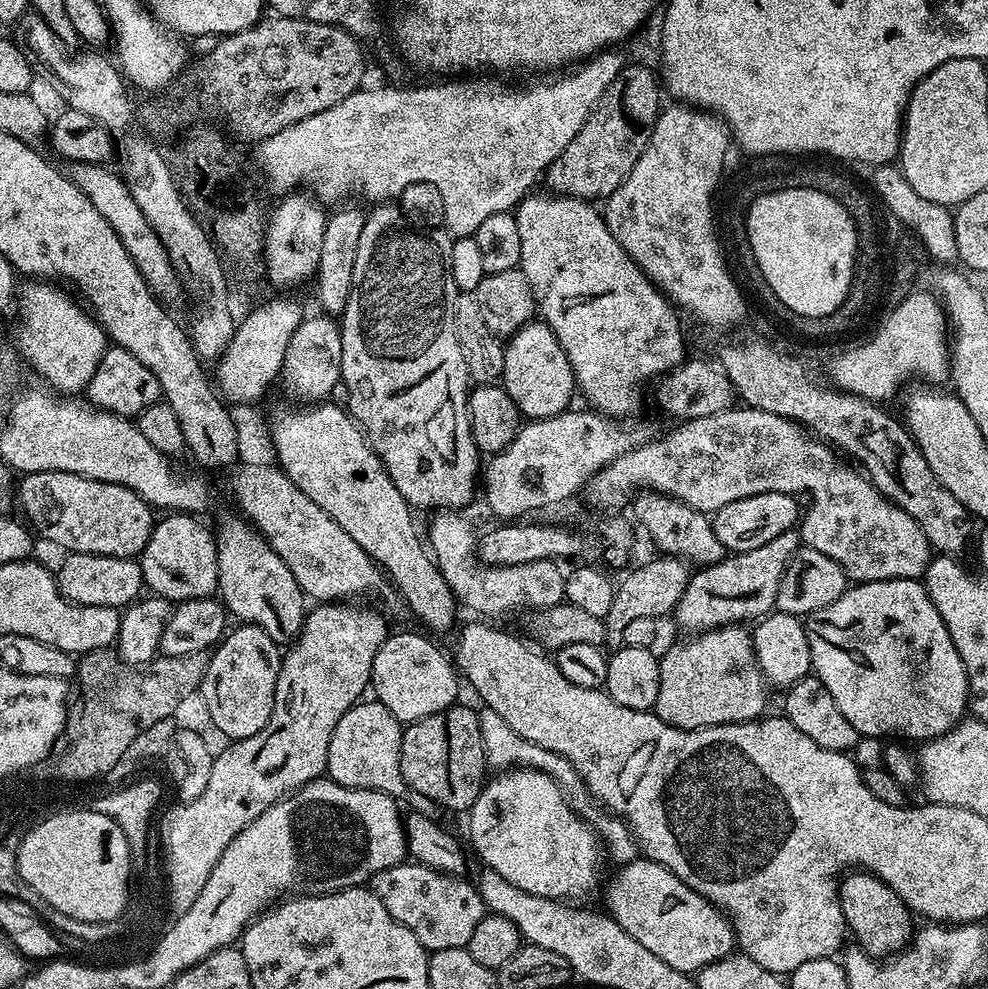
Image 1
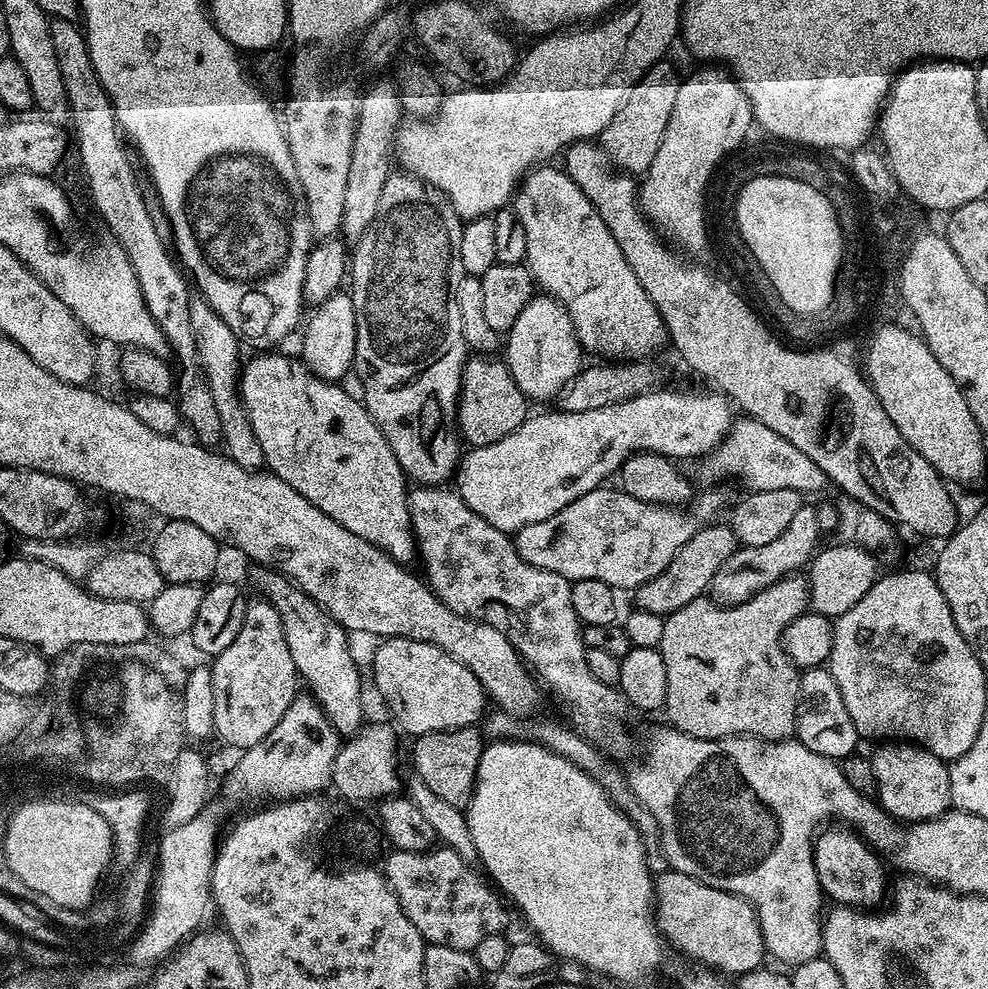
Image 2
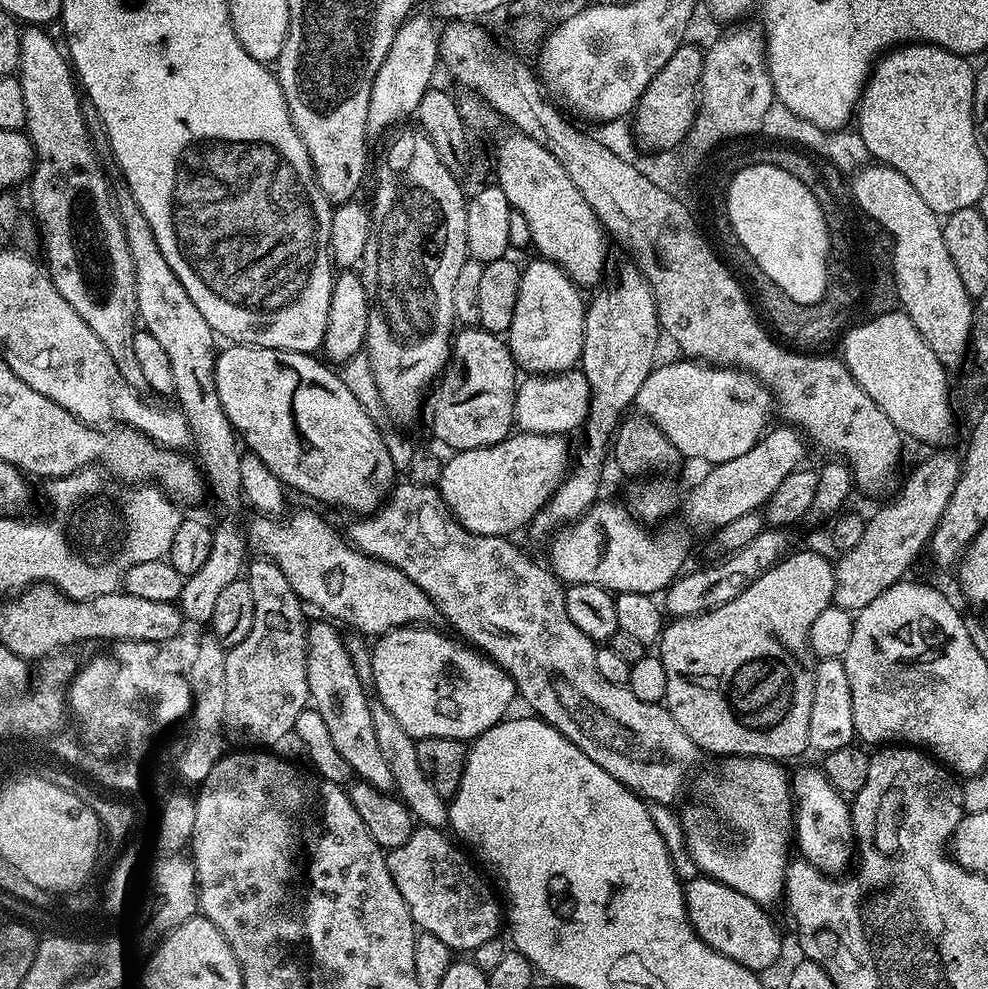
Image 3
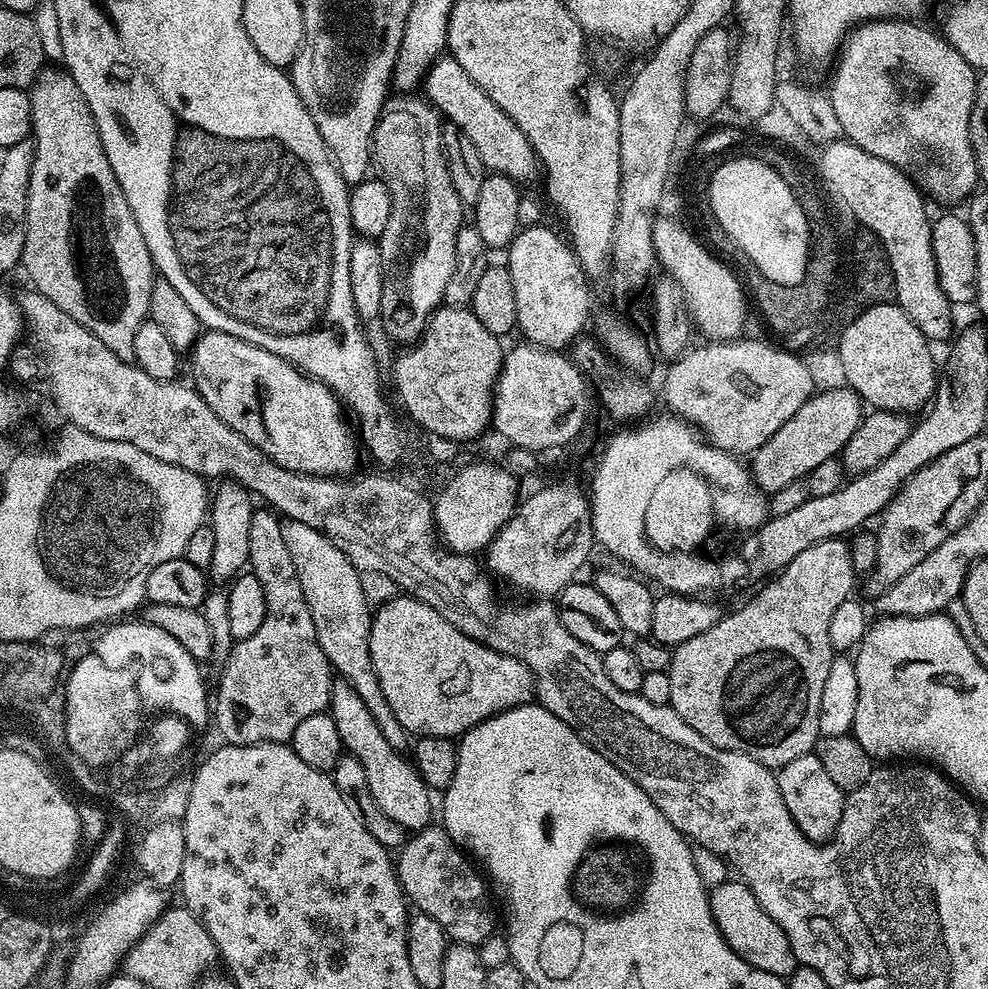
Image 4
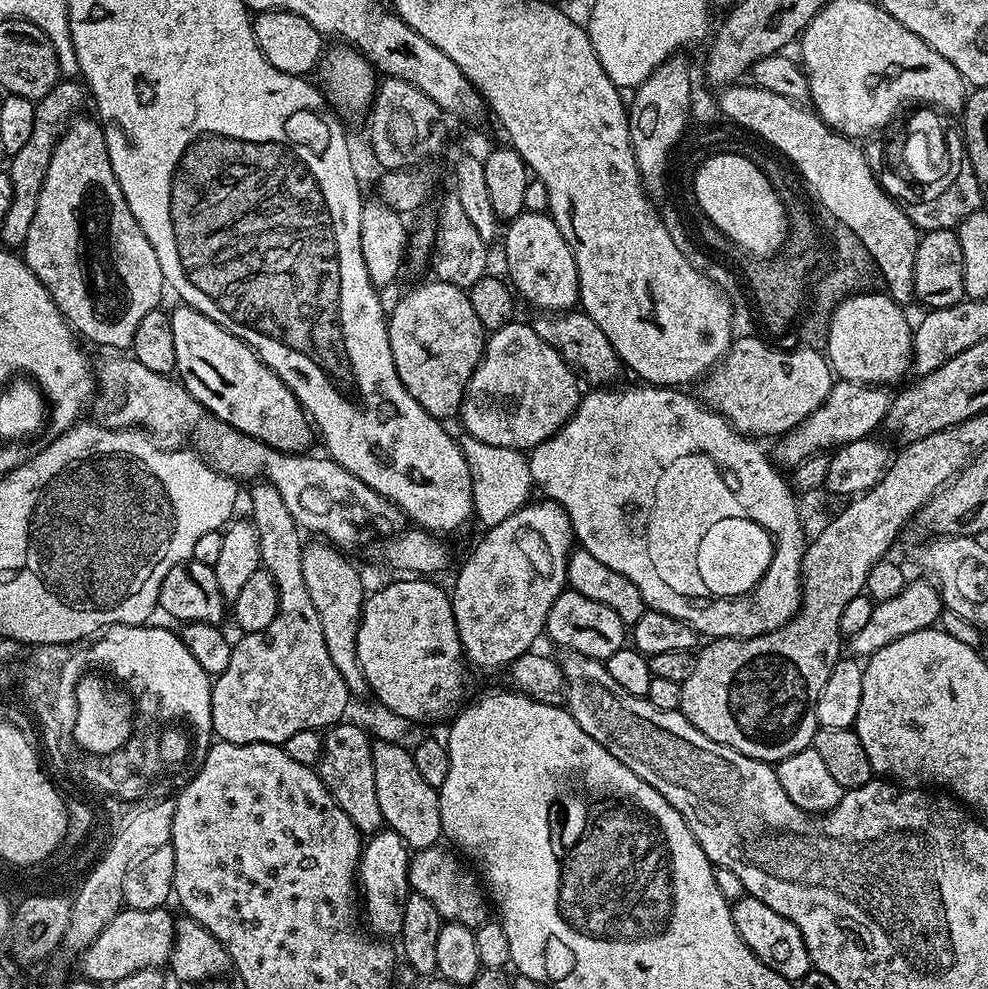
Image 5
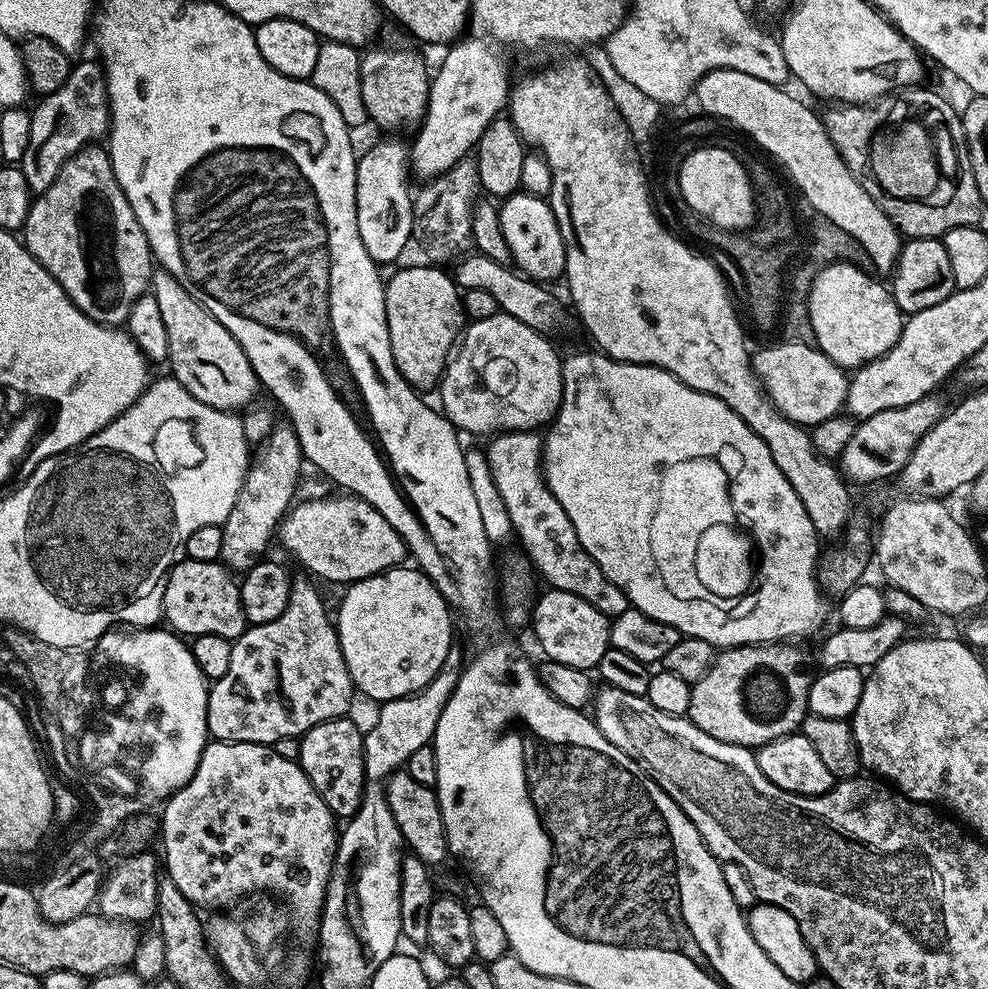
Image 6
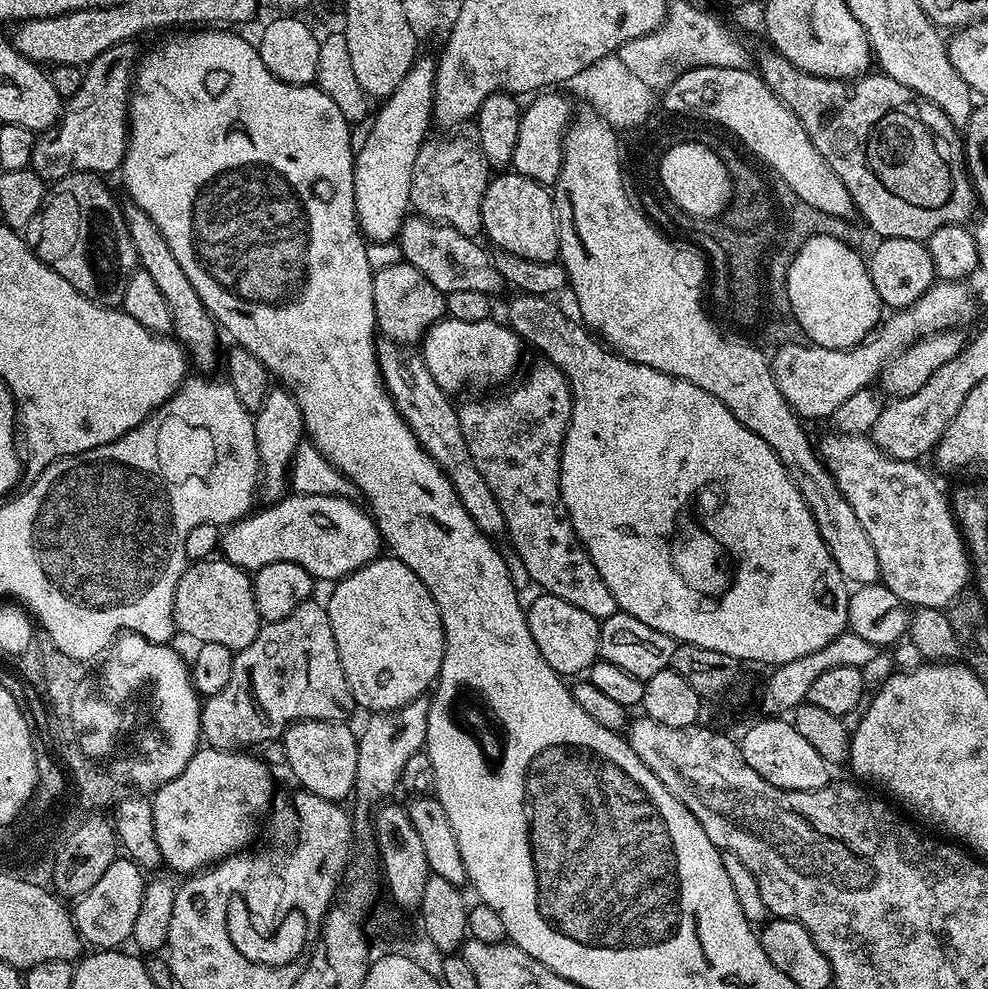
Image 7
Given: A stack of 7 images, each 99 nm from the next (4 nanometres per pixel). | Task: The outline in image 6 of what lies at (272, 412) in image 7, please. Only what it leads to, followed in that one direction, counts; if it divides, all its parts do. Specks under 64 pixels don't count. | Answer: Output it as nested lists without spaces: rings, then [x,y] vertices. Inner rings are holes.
[[[287,422],[277,423],[268,437],[255,445],[248,462],[248,473],[242,482],[242,490],[238,490],[238,498],[234,498],[234,510],[230,510],[222,525],[222,550],[219,559],[225,568],[236,574],[243,574],[267,553],[264,551],[271,540],[273,543],[280,521],[288,515],[297,499],[296,487],[300,484],[300,471],[303,468],[306,468],[304,451],[298,442],[298,434]]]

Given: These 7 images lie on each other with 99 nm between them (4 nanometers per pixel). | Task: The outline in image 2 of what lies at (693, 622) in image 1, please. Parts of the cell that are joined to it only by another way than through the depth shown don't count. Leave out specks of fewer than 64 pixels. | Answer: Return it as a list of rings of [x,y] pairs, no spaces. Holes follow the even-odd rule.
[[[806,502],[800,507],[798,514],[794,514],[790,526],[786,526],[786,530],[778,534],[778,538],[764,543],[763,546],[737,547],[736,553],[724,563],[722,570],[714,574],[710,585],[711,599],[718,604],[741,604],[754,594],[774,586],[774,582],[782,577],[799,573],[811,561],[821,543],[820,539],[822,533],[818,528],[818,514],[815,507]]]

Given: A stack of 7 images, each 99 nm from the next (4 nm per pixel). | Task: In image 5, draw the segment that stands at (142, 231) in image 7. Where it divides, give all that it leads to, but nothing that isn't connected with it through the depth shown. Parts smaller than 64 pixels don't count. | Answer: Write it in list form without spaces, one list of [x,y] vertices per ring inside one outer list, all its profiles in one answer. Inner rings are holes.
[[[187,306],[171,309],[172,330],[174,332],[174,358],[176,359],[175,375],[179,383],[191,396],[199,402],[207,412],[226,422],[234,430],[246,434],[255,440],[261,440],[271,448],[277,448],[279,452],[303,453],[314,444],[314,429],[307,416],[304,415],[296,399],[292,397],[292,391],[278,378],[274,370],[270,370],[263,364],[245,340],[239,340],[234,334],[230,334],[218,322],[206,318],[198,310]]]

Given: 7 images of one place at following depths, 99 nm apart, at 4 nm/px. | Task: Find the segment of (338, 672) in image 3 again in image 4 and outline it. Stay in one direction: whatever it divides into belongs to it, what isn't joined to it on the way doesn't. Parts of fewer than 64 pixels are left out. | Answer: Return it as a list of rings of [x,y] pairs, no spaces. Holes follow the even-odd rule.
[[[337,679],[332,685],[327,711],[334,718],[334,726],[338,726],[338,738],[347,755],[362,762],[362,770],[366,770],[366,786],[374,802],[378,802],[382,811],[388,817],[394,818],[394,822],[398,822],[398,826],[402,826],[409,833],[415,834],[429,827],[433,823],[433,793],[428,783],[422,779],[415,763],[405,753],[394,750],[394,746],[386,742],[382,730],[378,730],[378,722],[374,722],[370,710],[366,710],[362,698],[358,698],[354,686],[350,686],[345,680]]]

